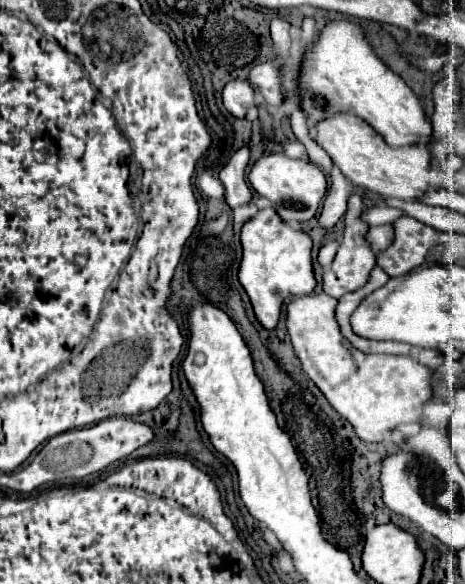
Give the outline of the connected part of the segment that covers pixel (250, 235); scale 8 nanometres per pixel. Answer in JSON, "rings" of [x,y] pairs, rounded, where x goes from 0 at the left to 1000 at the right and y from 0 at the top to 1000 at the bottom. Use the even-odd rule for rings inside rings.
{"rings":[[[589,356],[559,360],[555,370],[529,380],[516,411],[525,438],[516,449],[512,479],[538,507],[551,545],[572,565],[585,565],[602,548],[606,521],[615,510],[671,503],[680,493],[671,455],[671,411],[658,397],[624,390]]]}

